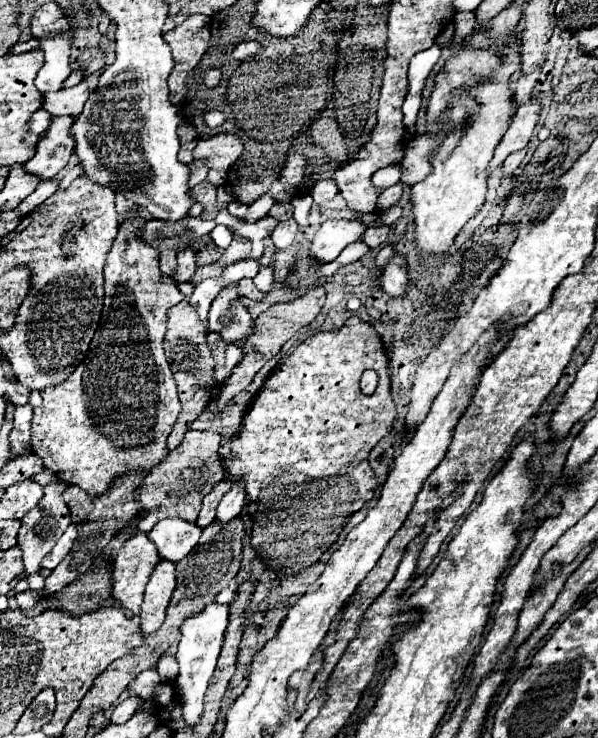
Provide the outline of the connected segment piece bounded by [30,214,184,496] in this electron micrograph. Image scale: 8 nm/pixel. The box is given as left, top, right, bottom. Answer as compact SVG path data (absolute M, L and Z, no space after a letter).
M138 214L128 216L108 252L104 266L104 310L86 360L82 360L78 370L74 370L62 384L42 390L44 402L40 408L34 408L30 442L32 452L44 466L58 466L58 480L76 484L90 496L108 492L116 478L128 474L130 470L148 472L164 462L168 456L166 438L172 432L180 412L180 400L170 364L162 350L162 340L166 332L168 308L182 302L184 294L176 288L174 280L160 274L156 248L136 240L136 234L144 222L146 220Z

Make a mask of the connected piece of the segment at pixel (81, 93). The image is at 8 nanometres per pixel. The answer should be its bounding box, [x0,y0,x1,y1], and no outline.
[44,84,88,116]

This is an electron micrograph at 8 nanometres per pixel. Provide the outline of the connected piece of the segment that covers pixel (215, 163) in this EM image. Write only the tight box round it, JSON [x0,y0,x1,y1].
[192,134,244,172]

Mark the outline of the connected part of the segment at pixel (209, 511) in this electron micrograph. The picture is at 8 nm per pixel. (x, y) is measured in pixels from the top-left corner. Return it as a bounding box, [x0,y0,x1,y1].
[196,316,396,574]

